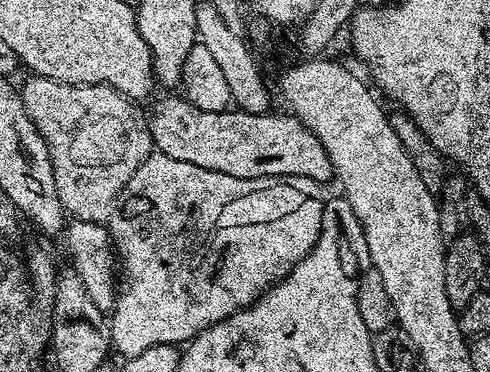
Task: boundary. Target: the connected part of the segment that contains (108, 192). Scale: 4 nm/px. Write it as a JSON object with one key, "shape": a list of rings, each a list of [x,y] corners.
{"shape":[[[29,76],[19,90],[23,104],[27,108],[27,116],[31,116],[31,120],[35,124],[35,128],[39,128],[39,132],[43,136],[43,140],[49,149],[49,155],[53,161],[53,175],[55,176],[55,184],[59,192],[59,200],[61,208],[65,211],[70,219],[78,222],[97,222],[100,224],[108,223],[111,215],[115,210],[115,203],[121,197],[121,190],[131,180],[131,176],[135,172],[135,168],[139,168],[139,164],[143,164],[143,160],[154,149],[153,138],[149,135],[149,128],[144,117],[137,115],[137,110],[132,101],[126,98],[124,94],[119,93],[115,88],[110,86],[86,86],[76,82],[60,82],[54,78],[38,78]]]}

